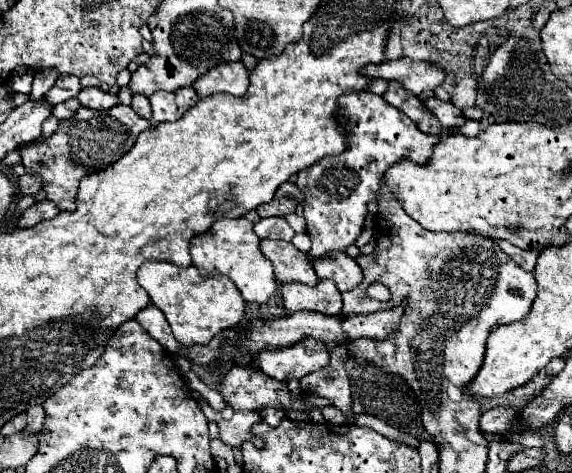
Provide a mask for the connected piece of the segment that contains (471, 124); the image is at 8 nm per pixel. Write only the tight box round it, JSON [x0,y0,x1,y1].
[448,119,480,137]

